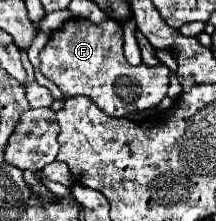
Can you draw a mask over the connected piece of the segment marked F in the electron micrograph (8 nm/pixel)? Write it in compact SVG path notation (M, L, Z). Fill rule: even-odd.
M82 18L68 20L56 30L40 52L40 70L68 96L88 96L108 116L122 118L138 110L156 108L168 92L170 70L162 66L130 66L122 50L122 26L114 20L92 24Z

